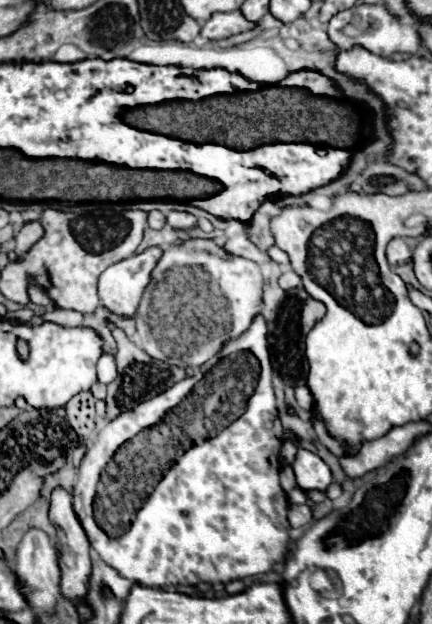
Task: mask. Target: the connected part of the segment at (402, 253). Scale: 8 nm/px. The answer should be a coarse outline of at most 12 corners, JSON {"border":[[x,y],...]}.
{"border":[[394,238],[386,248],[390,266],[408,262],[410,248],[402,238]]}

